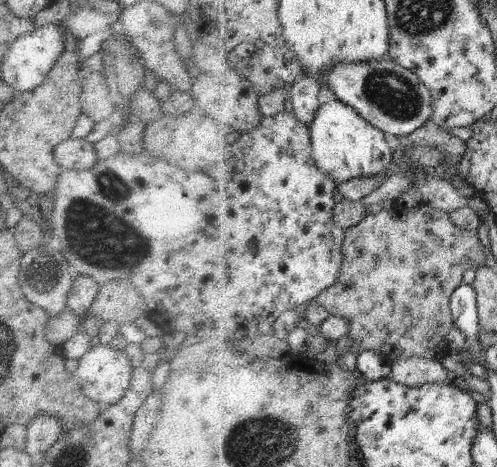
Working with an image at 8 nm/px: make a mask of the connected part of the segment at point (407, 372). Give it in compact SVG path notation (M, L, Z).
M410 357L392 363L392 378L409 387L426 383L448 382L448 369L441 360L429 360L422 357Z

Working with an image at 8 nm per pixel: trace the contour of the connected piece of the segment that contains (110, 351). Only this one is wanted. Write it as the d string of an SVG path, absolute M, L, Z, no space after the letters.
M98 343L90 347L82 358L79 358L79 367L75 370L81 392L90 400L98 402L103 408L116 404L128 390L134 368L129 363L125 351L117 351L110 344Z

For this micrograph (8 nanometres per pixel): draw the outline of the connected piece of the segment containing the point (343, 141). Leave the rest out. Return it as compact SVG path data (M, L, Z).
M340 100L324 104L311 126L311 135L316 162L338 184L354 179L386 177L391 173L394 152L385 132L368 122L352 105Z

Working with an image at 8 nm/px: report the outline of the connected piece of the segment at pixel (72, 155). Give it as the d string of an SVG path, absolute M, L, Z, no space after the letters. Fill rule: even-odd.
M70 136L54 149L53 155L62 170L87 171L98 161L92 145L86 139Z

